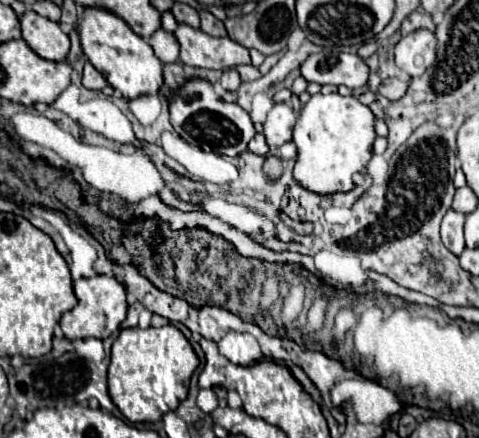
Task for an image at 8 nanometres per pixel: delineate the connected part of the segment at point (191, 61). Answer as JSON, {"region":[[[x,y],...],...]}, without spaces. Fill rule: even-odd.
{"region":[[[180,24],[174,36],[180,42],[180,60],[188,66],[226,70],[238,64],[250,64],[248,50],[230,38],[214,38],[186,24]]]}

